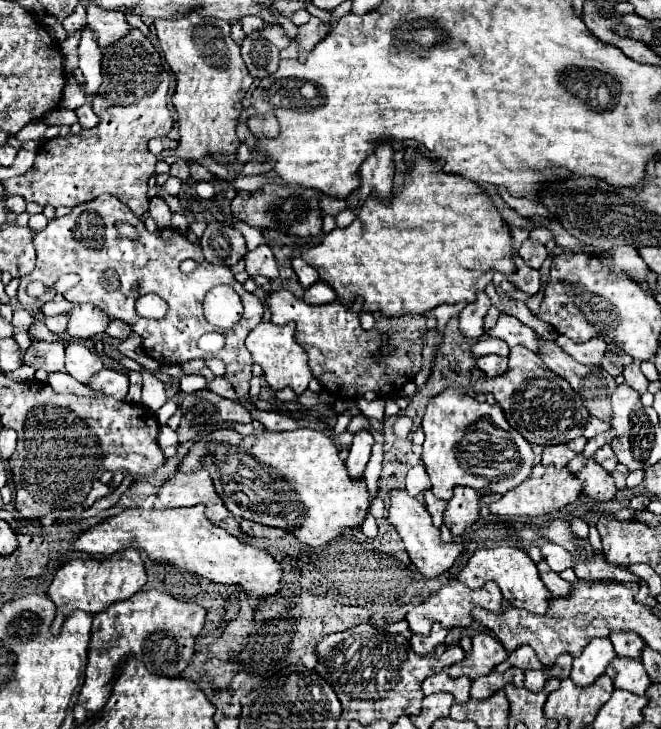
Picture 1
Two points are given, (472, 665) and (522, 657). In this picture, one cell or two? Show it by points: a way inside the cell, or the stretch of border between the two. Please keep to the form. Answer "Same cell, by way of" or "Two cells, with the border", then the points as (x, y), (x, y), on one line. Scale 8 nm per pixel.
Two cells, with the border (494, 671), (494, 669), (498, 665), (501, 665), (503, 662), (505, 662), (505, 660), (509, 657), (510, 653)

